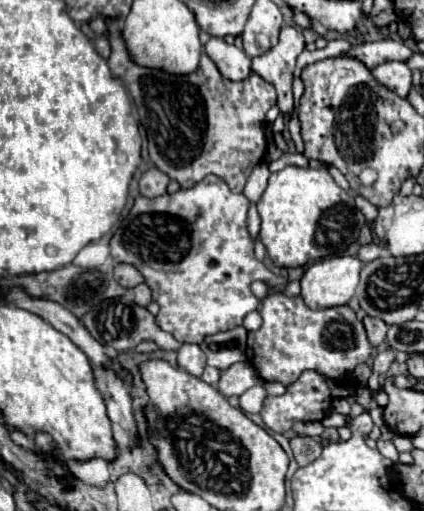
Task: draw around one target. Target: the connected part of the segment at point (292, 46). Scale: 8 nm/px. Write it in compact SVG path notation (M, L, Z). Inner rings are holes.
M283 26L277 46L253 58L253 64L251 64L255 74L259 74L263 80L275 86L277 106L281 114L285 116L291 116L295 112L291 82L293 82L295 60L303 50L305 50L305 38L303 38L301 28Z

